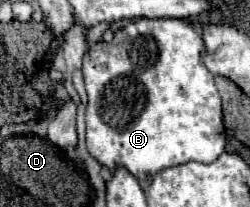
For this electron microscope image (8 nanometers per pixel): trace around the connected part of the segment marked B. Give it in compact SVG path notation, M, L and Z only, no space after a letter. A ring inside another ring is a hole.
M137 18L119 28L111 42L95 42L83 60L87 86L87 148L109 170L125 166L135 178L147 178L157 170L191 160L215 162L225 150L221 96L213 74L201 60L203 40L193 26L181 20Z

